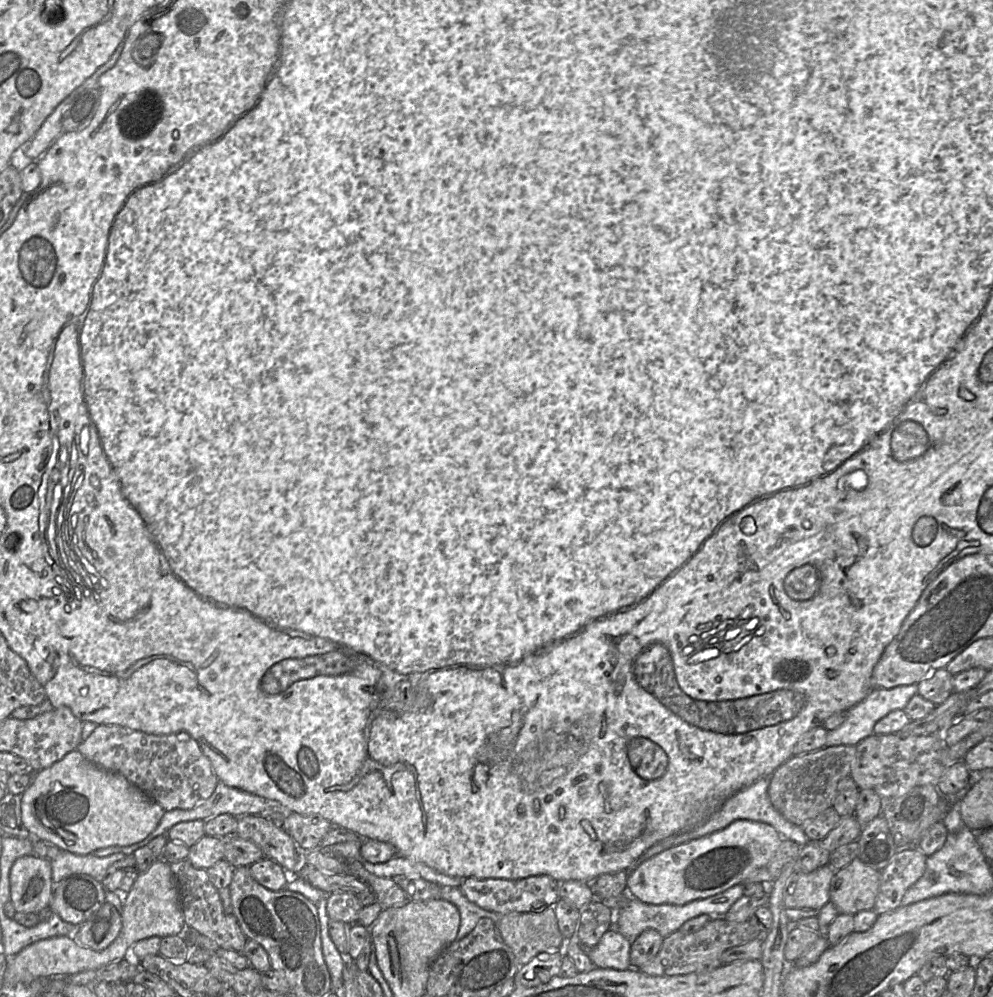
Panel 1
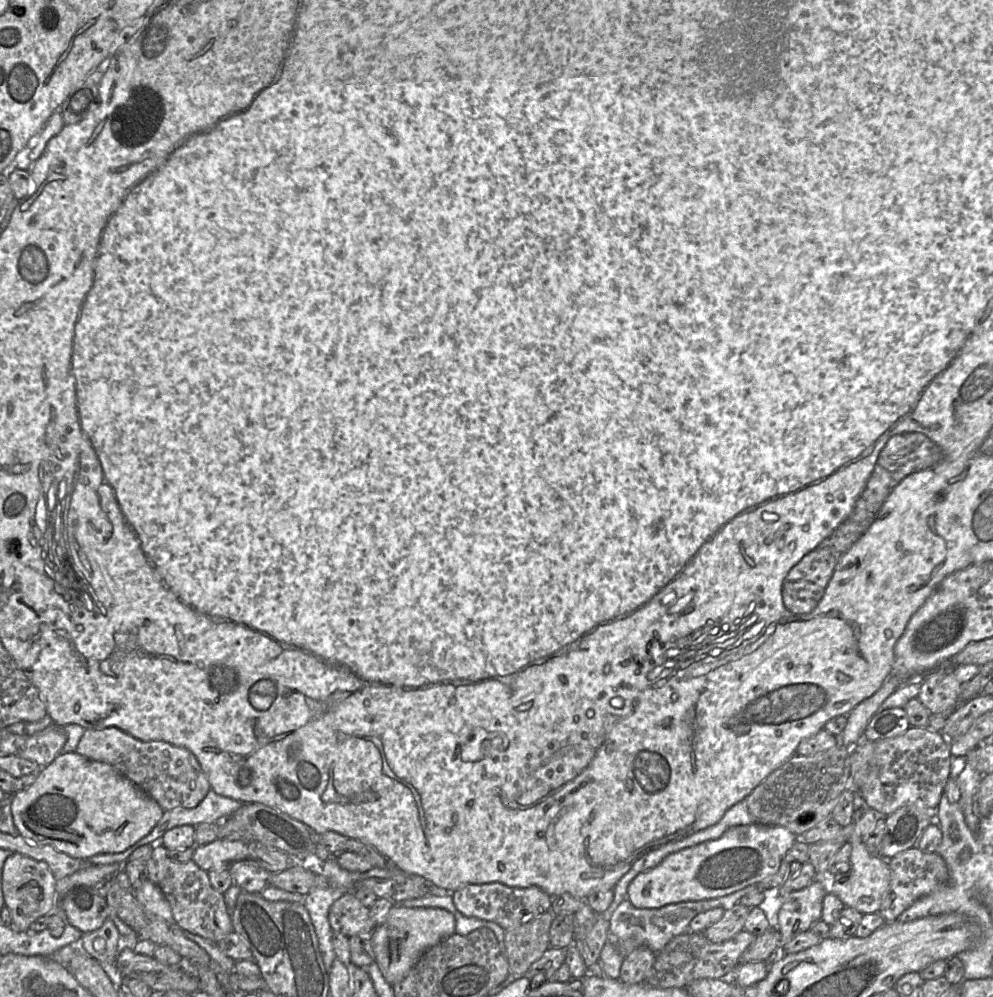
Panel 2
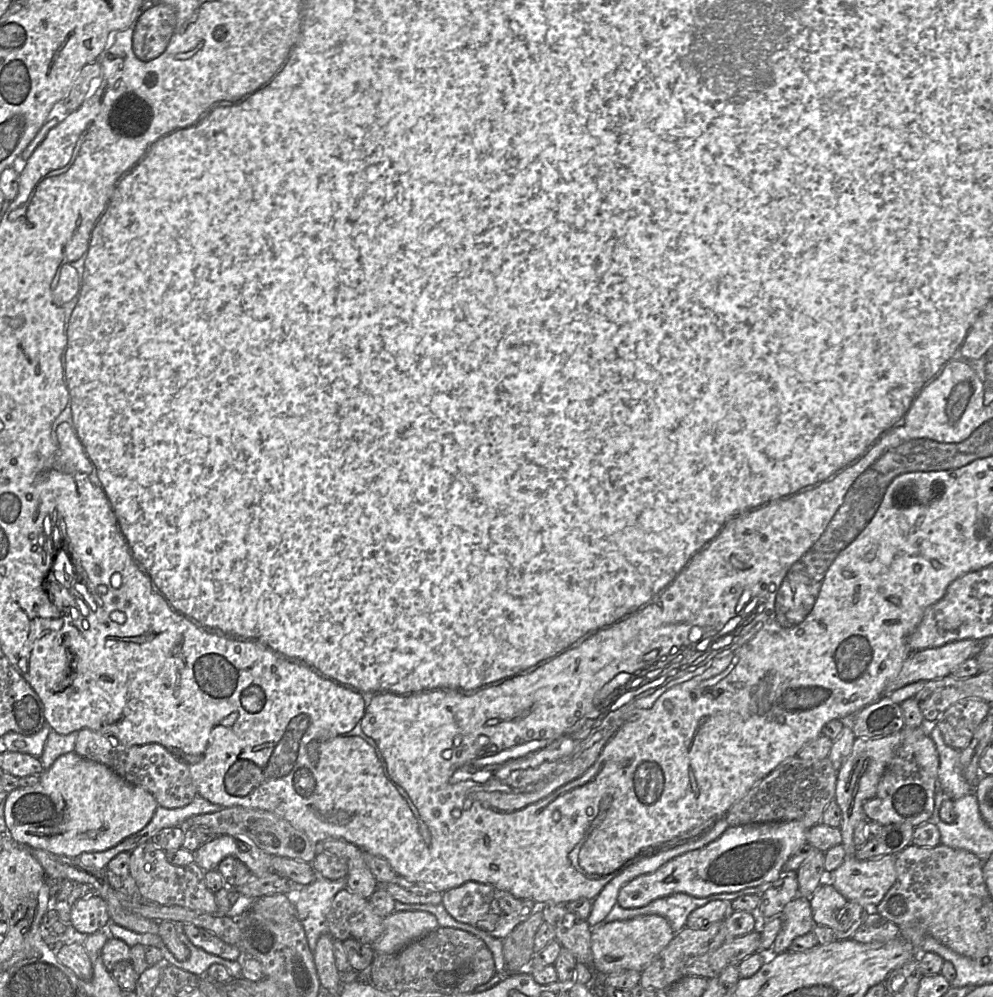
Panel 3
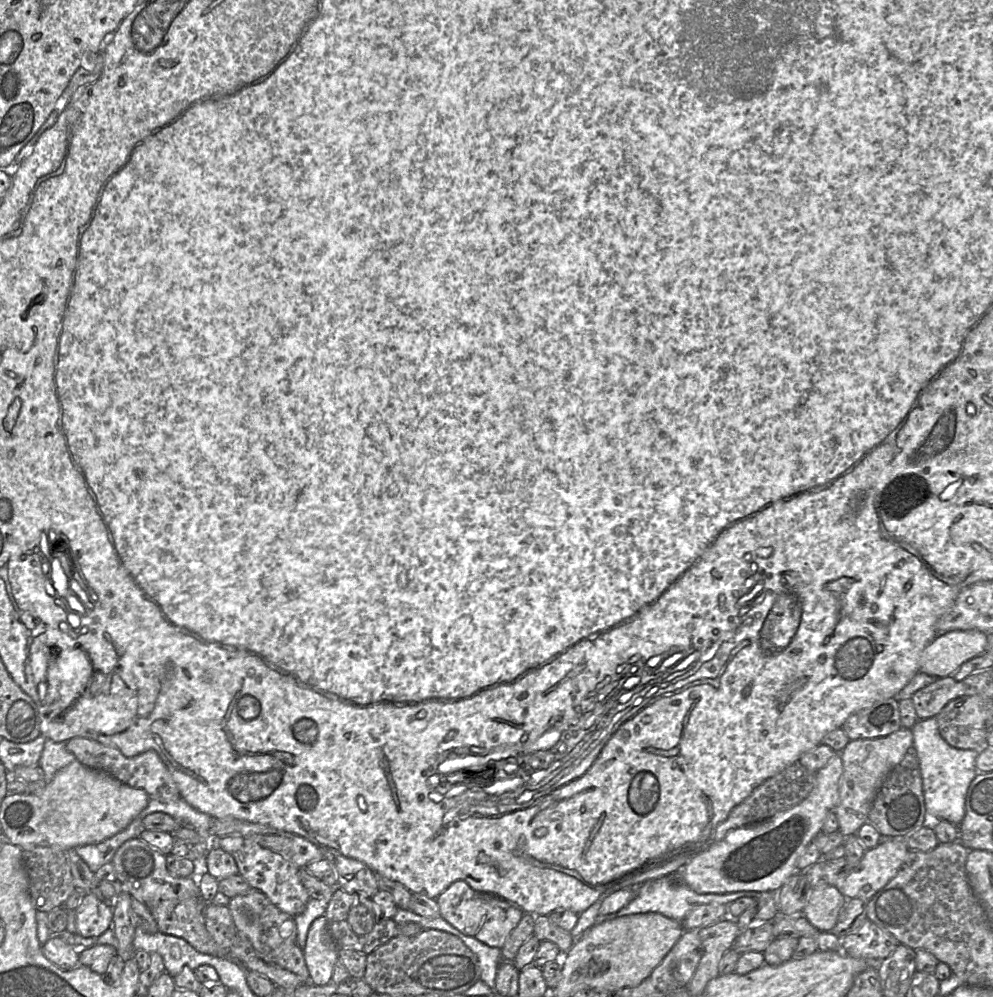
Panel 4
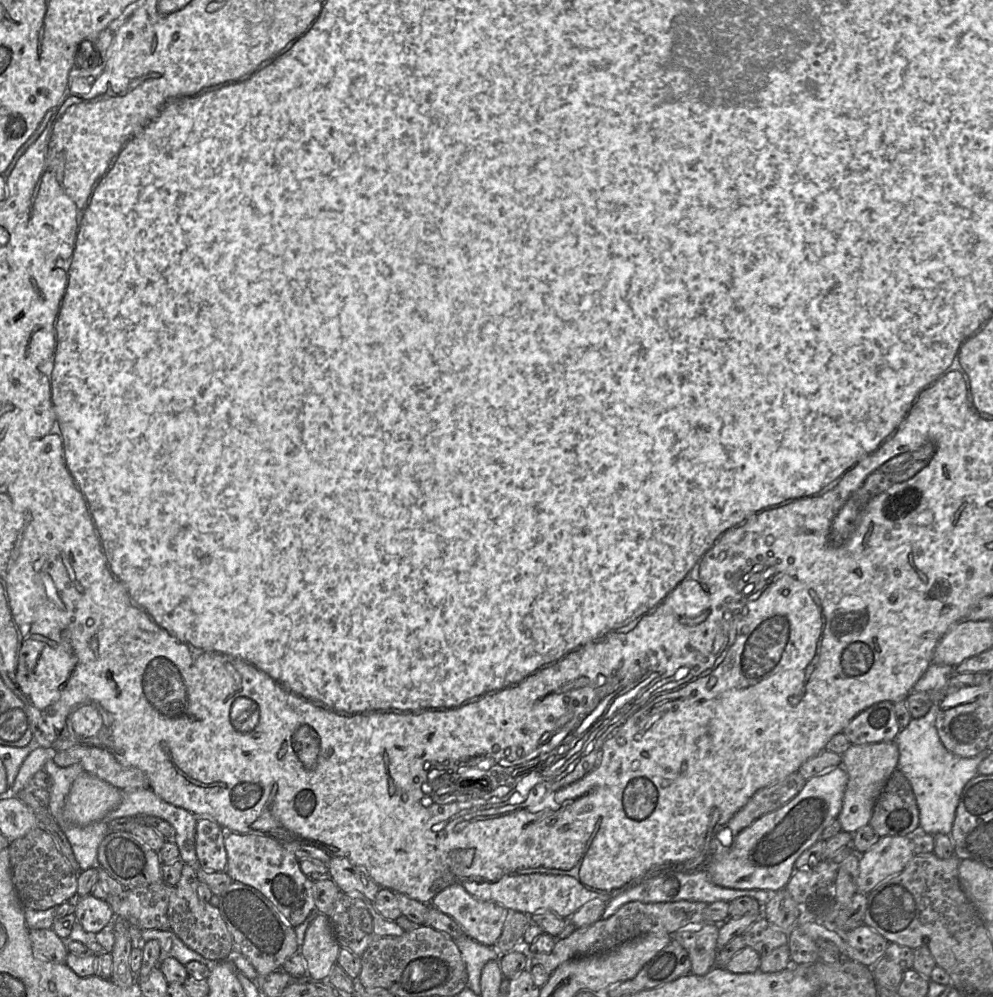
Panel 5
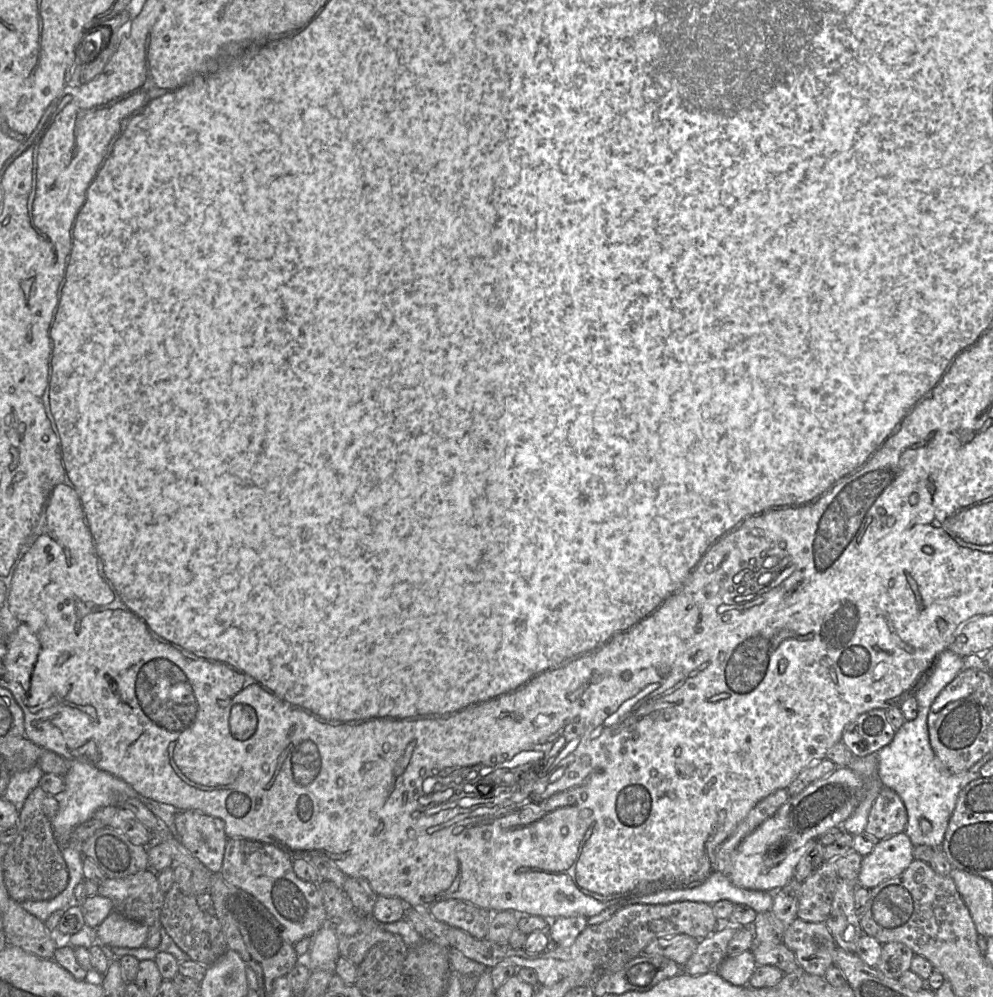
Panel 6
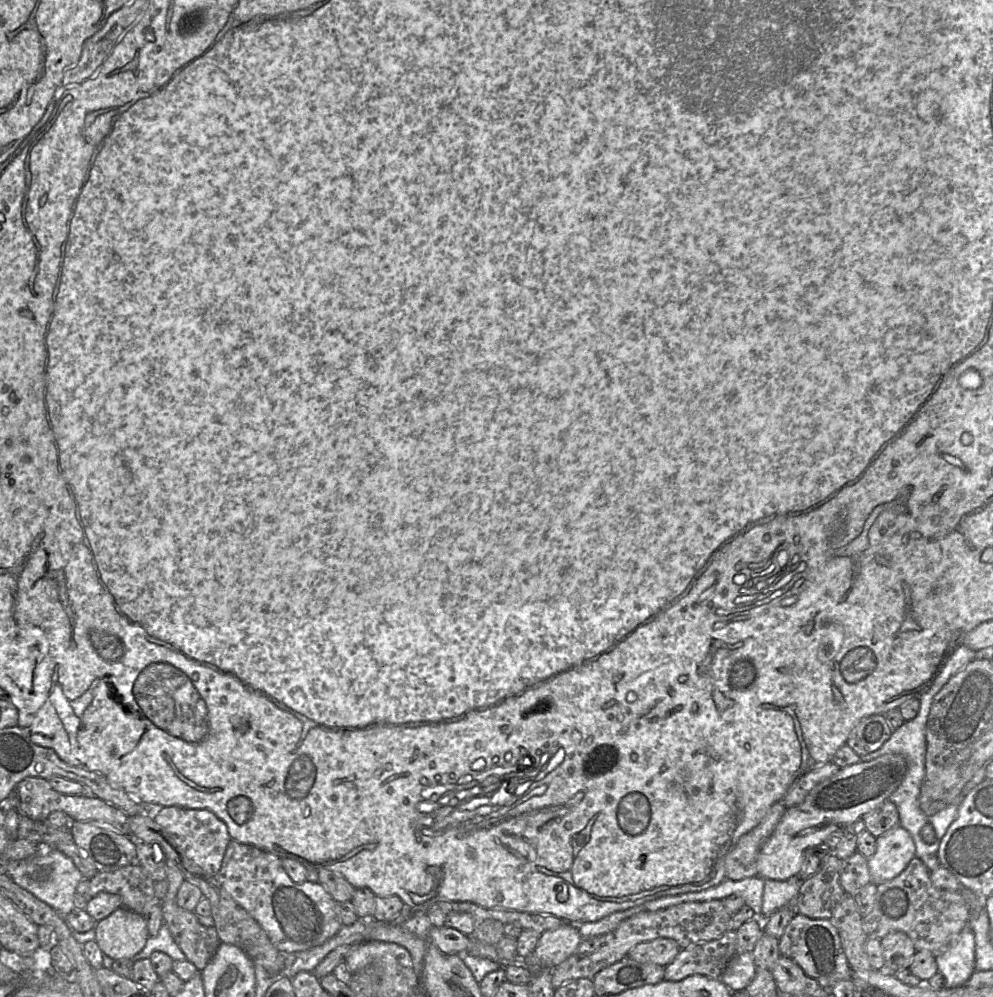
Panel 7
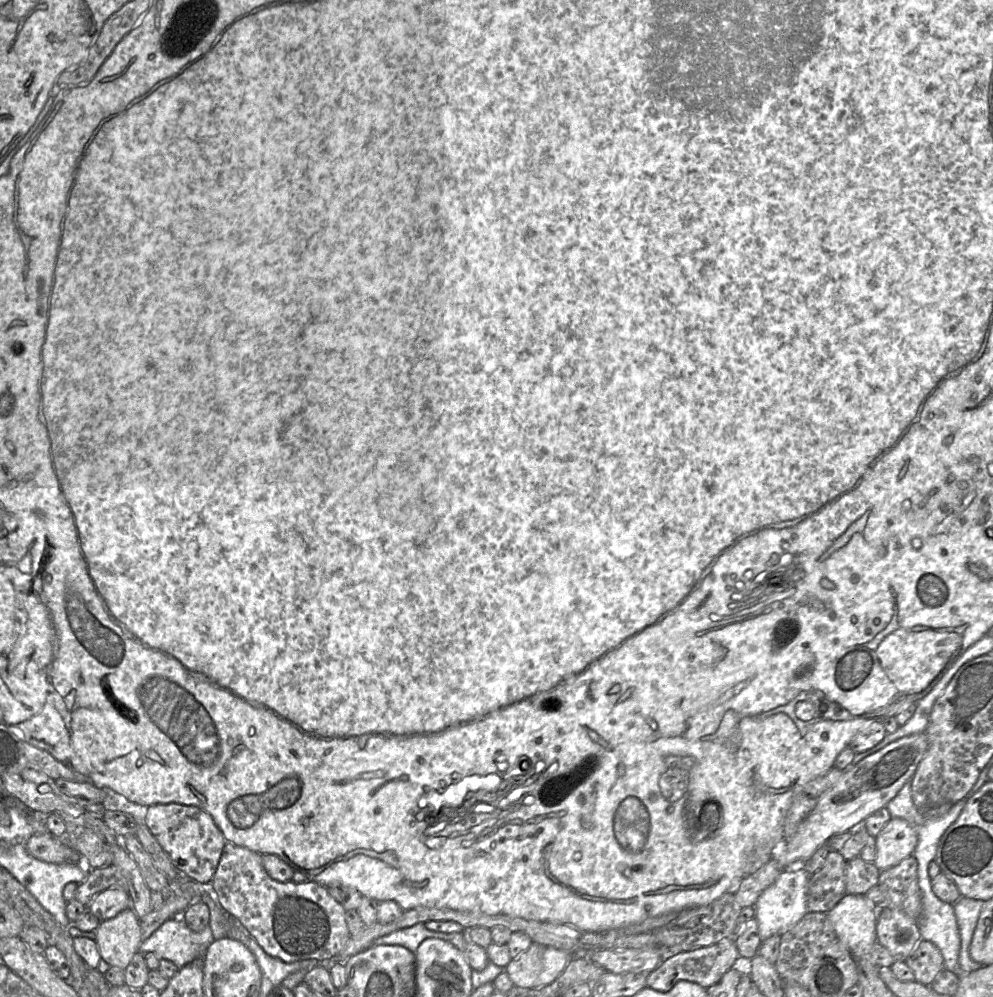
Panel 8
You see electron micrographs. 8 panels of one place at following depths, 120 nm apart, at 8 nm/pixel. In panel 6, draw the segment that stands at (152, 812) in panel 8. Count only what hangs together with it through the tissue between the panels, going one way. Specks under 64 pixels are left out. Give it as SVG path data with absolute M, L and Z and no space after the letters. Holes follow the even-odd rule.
M178 810L175 817L176 838L212 873L222 869L227 835L224 822L198 811Z

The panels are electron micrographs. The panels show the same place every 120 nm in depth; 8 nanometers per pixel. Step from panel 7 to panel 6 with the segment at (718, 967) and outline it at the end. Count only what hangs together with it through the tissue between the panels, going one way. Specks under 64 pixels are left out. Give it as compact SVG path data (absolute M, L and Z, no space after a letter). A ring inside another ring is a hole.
M718 921L718 928L699 940L695 952L682 966L681 972L691 976L717 973L721 963L728 956L728 944L739 928L728 921Z

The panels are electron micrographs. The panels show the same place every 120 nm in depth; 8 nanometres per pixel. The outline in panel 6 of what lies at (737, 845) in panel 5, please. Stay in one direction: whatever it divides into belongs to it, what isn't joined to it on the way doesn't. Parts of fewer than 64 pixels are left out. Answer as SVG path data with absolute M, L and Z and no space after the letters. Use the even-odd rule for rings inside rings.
M836 767L825 778L808 785L795 796L790 796L777 812L758 826L737 847L733 869L728 875L731 882L749 890L768 891L771 896L792 878L797 864L811 842L829 829L842 826L861 800L863 782L849 767Z

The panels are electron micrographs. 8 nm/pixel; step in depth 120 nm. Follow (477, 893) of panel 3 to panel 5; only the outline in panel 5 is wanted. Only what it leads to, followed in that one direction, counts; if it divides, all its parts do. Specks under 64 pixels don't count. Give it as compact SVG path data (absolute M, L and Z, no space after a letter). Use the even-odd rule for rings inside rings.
M460 884L439 892L429 905L455 920L466 936L486 946L496 945L506 918L514 912L497 903L476 899Z

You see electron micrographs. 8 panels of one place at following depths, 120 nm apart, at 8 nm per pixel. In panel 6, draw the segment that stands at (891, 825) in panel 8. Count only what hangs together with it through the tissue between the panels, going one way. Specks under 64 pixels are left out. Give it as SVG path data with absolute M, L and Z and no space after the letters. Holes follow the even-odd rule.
M905 832L879 840L873 851L864 856L857 879L857 885L872 889L885 880L892 879L903 873L914 860L914 845Z

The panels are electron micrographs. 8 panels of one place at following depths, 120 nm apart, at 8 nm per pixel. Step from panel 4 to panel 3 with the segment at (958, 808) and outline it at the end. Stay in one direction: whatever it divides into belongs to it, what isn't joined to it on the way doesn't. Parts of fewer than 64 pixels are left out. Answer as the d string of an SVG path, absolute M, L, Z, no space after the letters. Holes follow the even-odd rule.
M936 724L928 727L928 734L934 741L939 755L938 790L954 801L974 793L973 785L965 780L961 772L961 751L945 743Z

